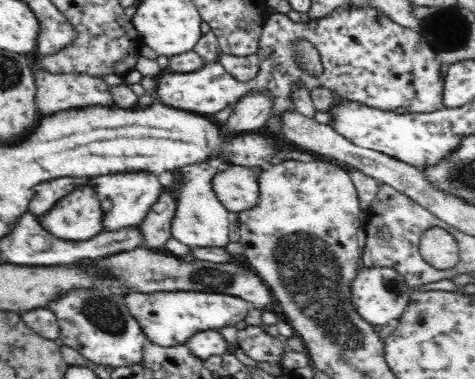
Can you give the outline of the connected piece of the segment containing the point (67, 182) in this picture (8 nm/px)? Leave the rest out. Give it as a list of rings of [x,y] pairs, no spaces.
[[[56,178],[50,182],[38,184],[34,188],[36,194],[30,201],[29,211],[40,222],[50,210],[54,210],[54,206],[61,198],[70,194],[76,186],[86,184],[86,182],[88,182],[88,178],[76,178],[76,180],[74,178]]]

